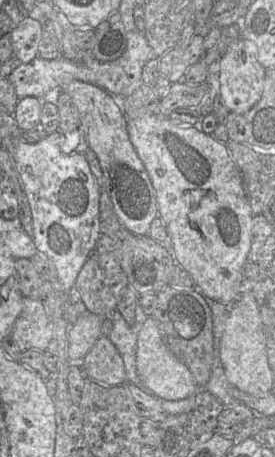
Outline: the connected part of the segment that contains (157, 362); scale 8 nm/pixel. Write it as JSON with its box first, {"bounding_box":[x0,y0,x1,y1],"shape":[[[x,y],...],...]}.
{"bounding_box":[136,317,199,400],"shape":[[[147,317],[138,334],[136,366],[142,385],[157,398],[182,400],[199,390],[190,370],[167,346],[152,317]]]}

